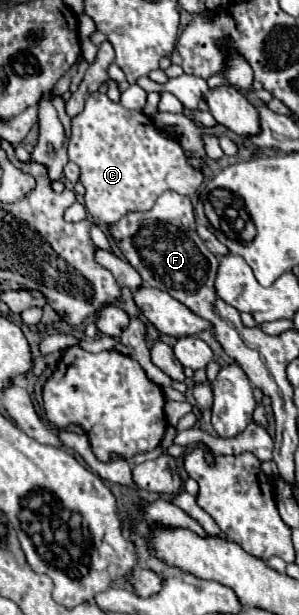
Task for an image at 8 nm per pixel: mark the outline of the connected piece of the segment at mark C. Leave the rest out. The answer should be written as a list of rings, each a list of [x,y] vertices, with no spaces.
[[[92,93],[84,111],[72,119],[68,157],[80,167],[80,181],[86,187],[84,205],[102,227],[110,227],[130,211],[148,211],[164,191],[190,197],[204,179],[202,171],[188,167],[180,143],[156,131],[148,115],[124,109],[102,93]]]

